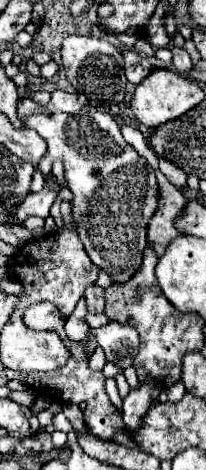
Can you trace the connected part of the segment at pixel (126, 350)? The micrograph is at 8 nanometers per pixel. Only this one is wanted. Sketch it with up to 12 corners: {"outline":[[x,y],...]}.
{"outline":[[111,321],[89,333],[107,361],[133,365],[139,333],[133,325]]}

